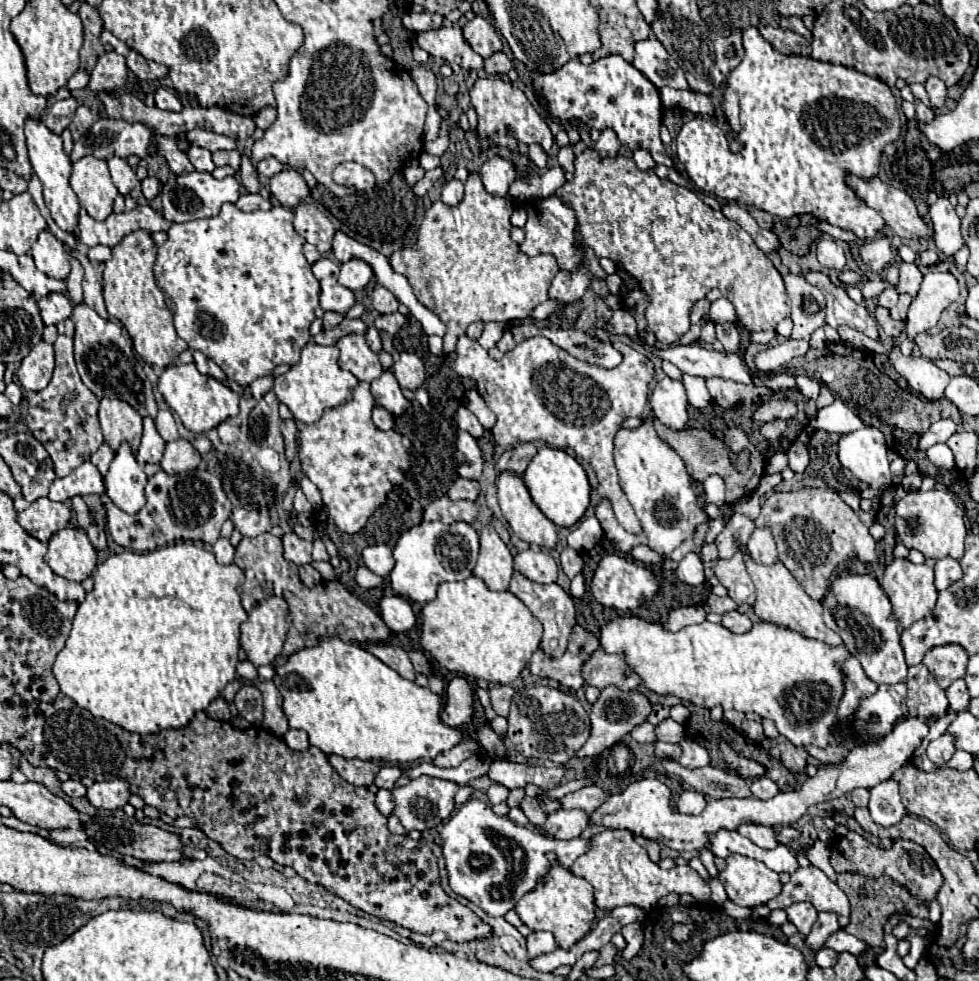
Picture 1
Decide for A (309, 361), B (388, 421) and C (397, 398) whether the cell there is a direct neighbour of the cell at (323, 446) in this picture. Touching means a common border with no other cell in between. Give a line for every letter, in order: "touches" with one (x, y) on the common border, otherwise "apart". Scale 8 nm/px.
A: touches (332, 406)
B: touches (374, 424)
C: touches (371, 394)

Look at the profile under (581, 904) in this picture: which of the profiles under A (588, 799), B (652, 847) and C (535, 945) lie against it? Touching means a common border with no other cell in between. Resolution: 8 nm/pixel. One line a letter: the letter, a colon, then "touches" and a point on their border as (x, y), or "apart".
A: apart
B: apart
C: touches (549, 932)

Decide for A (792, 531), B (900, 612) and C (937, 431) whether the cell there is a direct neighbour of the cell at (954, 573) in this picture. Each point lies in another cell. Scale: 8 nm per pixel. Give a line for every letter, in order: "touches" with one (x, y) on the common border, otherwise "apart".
A: apart
B: touches (934, 578)
C: apart

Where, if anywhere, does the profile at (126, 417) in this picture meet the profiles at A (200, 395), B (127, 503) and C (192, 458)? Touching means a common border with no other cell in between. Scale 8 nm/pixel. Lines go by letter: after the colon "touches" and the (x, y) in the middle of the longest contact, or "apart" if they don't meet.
A: apart
B: touches (129, 446)
C: apart

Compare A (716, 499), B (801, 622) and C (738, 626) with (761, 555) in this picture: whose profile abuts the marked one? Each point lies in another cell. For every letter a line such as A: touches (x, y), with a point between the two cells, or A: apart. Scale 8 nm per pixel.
A: apart
B: touches (758, 562)
C: apart

